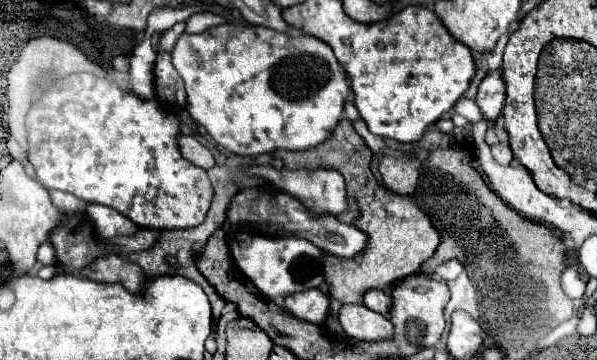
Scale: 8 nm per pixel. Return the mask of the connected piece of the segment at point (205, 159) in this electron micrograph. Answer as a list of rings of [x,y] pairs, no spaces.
[[[179,136],[179,146],[181,146],[181,154],[195,166],[199,166],[203,170],[213,168],[213,164],[215,164],[213,154],[203,144],[199,144],[193,136]]]

